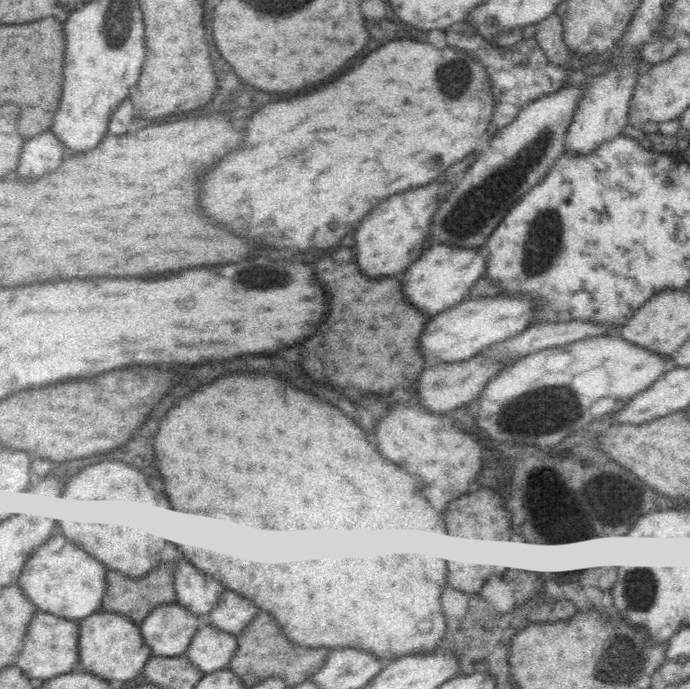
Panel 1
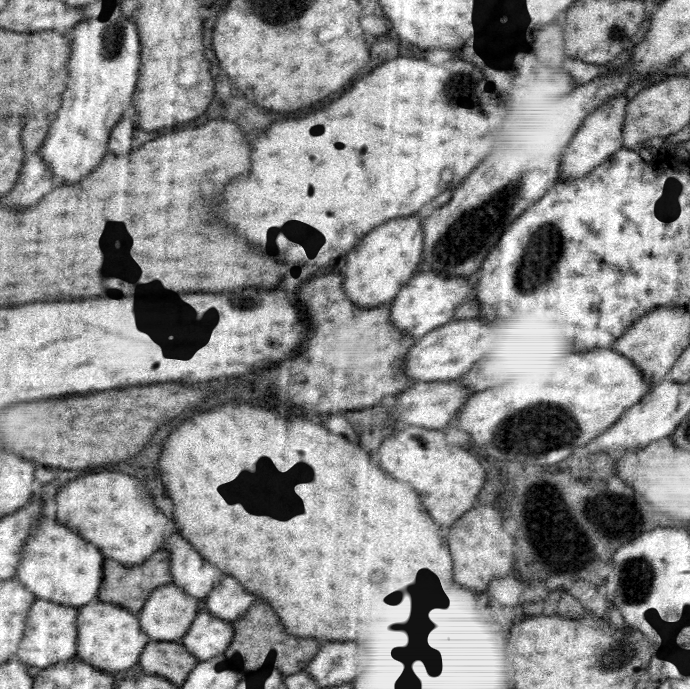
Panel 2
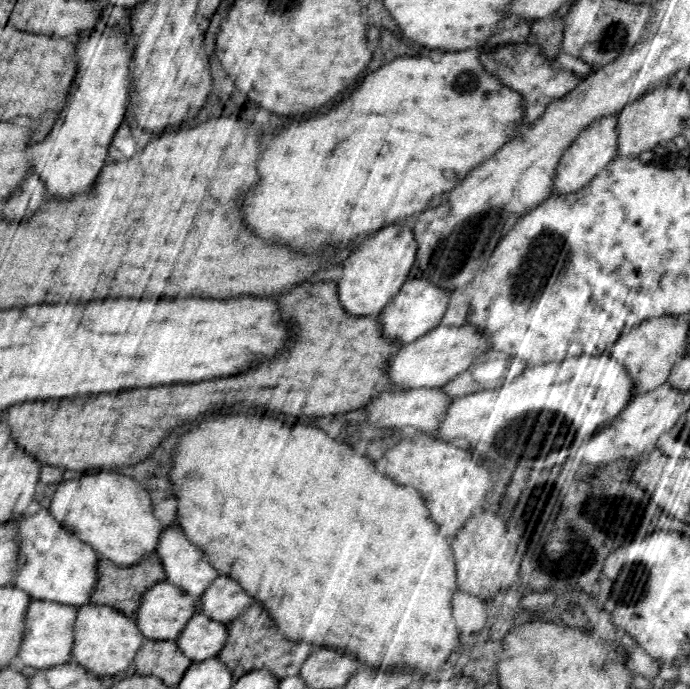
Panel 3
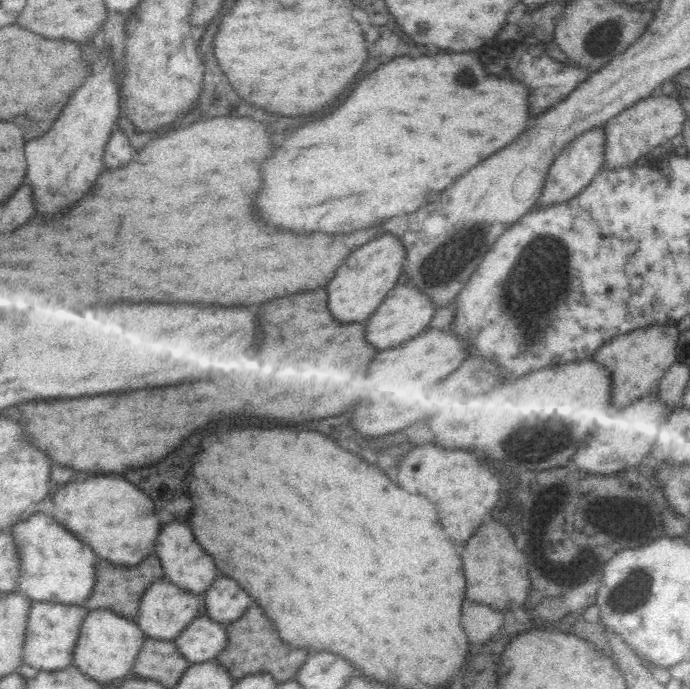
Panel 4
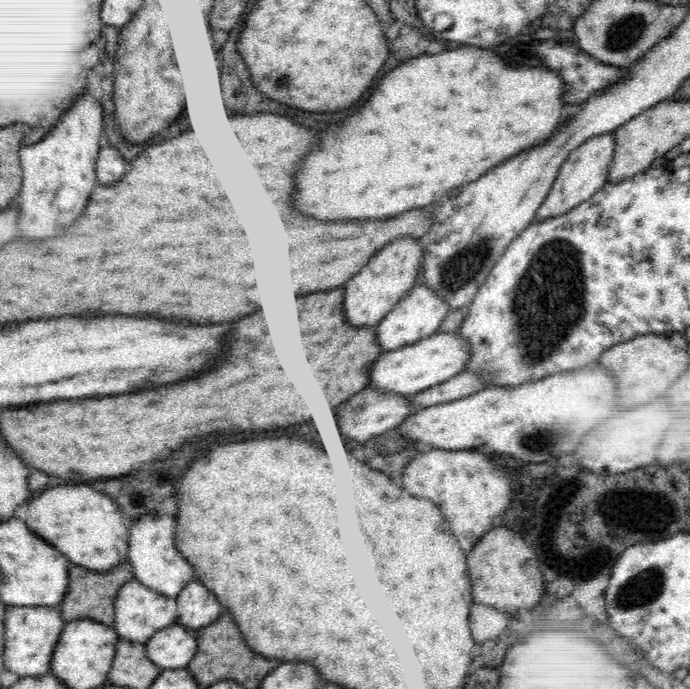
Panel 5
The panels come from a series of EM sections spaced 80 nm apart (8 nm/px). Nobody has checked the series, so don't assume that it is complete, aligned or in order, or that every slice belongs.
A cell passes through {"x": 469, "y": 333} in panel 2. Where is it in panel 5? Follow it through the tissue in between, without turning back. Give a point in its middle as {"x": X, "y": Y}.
{"x": 411, "y": 370}

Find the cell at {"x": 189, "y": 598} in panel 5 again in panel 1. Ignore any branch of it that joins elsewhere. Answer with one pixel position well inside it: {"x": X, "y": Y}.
{"x": 232, "y": 614}

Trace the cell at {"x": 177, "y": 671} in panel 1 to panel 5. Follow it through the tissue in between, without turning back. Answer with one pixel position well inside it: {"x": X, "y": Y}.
{"x": 132, "y": 669}

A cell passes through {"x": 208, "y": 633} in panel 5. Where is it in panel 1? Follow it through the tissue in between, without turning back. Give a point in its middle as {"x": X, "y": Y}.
{"x": 262, "y": 653}

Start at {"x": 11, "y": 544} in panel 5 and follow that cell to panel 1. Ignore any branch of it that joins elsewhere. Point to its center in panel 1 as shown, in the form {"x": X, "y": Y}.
{"x": 59, "y": 579}

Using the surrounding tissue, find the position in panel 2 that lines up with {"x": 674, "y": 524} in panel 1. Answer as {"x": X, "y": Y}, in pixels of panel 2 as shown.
{"x": 672, "y": 539}

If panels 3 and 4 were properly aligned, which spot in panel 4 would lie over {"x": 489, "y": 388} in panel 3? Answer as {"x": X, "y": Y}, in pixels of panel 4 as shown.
{"x": 483, "y": 391}

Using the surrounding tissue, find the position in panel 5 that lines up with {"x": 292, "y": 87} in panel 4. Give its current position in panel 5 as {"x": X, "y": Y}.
{"x": 312, "y": 82}

